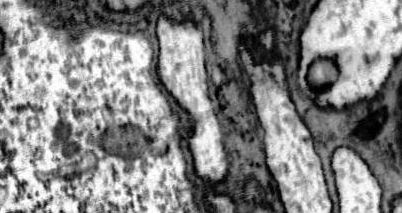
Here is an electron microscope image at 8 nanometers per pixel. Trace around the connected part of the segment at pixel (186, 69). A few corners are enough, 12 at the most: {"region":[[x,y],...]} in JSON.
{"region":[[159,17],[159,81],[193,119],[195,175],[229,175],[203,33]]}

